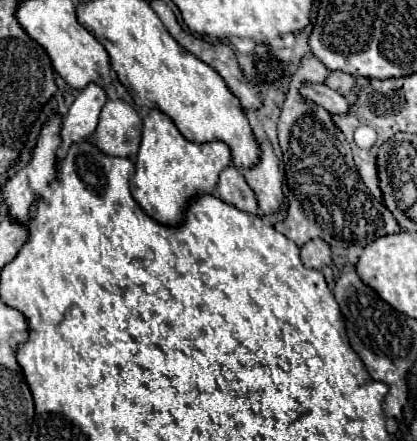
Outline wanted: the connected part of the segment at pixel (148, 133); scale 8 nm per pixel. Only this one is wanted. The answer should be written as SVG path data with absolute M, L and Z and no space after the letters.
M159 109L143 119L143 139L135 161L135 177L131 183L131 193L141 209L163 225L177 225L183 219L183 209L189 199L201 193L213 193L219 173L231 163L231 149L223 141L193 143L187 141L171 117Z

